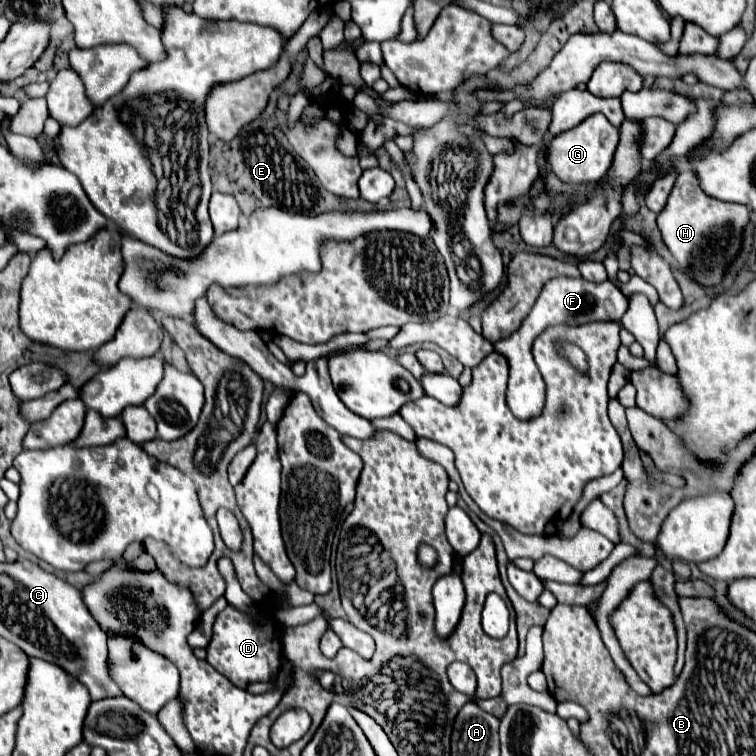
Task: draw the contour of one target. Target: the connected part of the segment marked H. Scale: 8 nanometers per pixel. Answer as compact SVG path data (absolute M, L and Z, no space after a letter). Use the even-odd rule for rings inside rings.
M683 169L677 175L677 183L669 195L667 207L659 213L657 217L657 227L661 231L661 237L667 245L667 249L671 251L671 255L677 259L677 263L703 287L717 287L721 283L723 271L727 267L727 263L735 257L735 253L739 251L739 243L741 243L741 231L749 221L749 209L745 205L739 203L725 203L719 201L715 197L709 197L701 185L699 185L699 177L693 169Z

